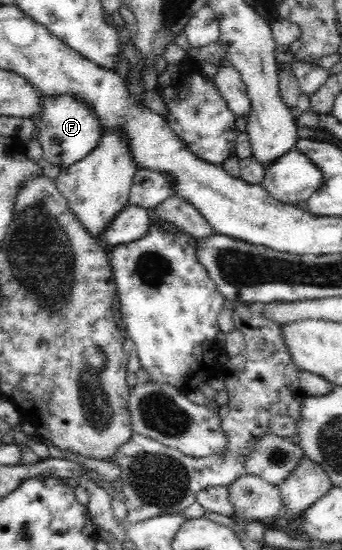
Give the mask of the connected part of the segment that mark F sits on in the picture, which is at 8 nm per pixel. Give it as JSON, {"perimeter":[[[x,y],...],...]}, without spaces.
{"perimeter":[[[39,92],[39,116],[27,117],[33,120],[32,139],[37,139],[42,147],[41,162],[59,166],[72,166],[85,157],[100,141],[102,127],[98,115],[85,102],[73,95],[42,95]]]}

